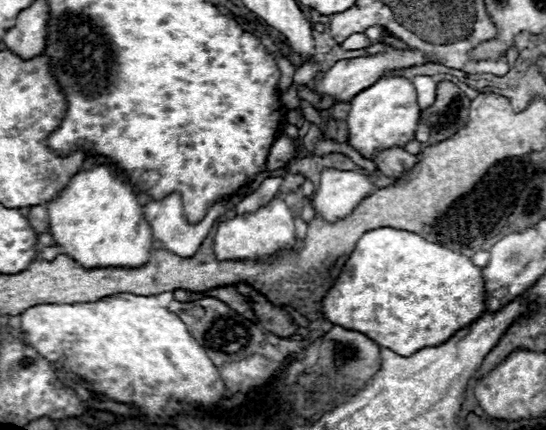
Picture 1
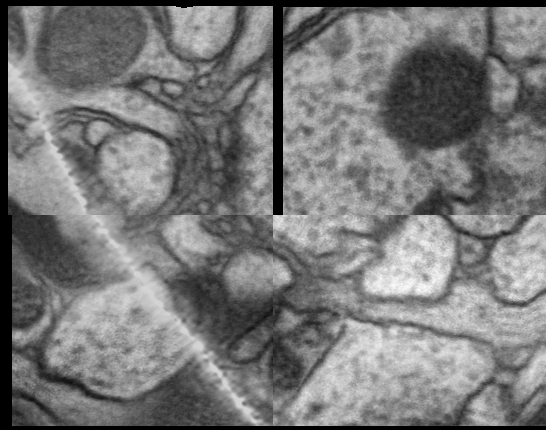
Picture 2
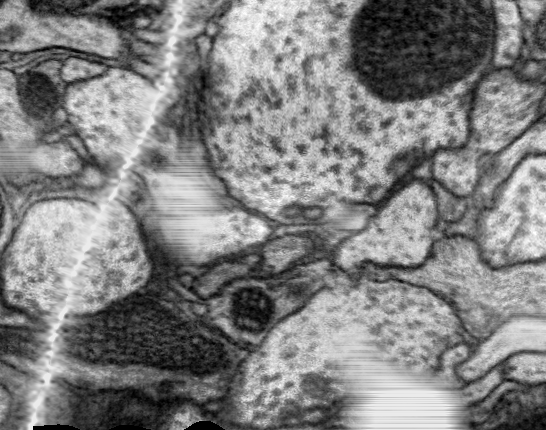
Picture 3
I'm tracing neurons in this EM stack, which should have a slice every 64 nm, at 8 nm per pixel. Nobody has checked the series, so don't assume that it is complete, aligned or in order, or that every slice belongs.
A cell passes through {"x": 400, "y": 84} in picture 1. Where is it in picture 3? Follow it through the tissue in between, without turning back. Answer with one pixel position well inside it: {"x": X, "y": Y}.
{"x": 111, "y": 114}

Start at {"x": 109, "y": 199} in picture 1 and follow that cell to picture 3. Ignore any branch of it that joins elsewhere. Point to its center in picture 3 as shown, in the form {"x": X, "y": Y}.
{"x": 402, "y": 235}

